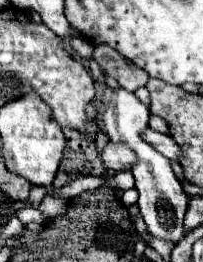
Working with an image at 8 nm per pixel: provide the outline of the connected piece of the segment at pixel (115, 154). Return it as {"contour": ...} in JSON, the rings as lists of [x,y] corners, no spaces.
{"contour":[[[108,143],[104,147],[104,151],[102,151],[102,161],[104,161],[106,169],[122,173],[122,171],[130,171],[132,169],[132,165],[136,163],[136,153],[130,147]]]}

